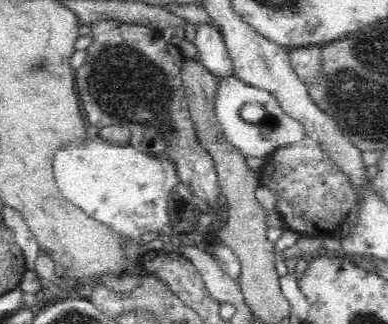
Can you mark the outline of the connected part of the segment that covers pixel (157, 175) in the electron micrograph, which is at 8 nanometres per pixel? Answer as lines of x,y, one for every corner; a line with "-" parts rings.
99,137
88,139
83,147
59,151
54,159
54,177
65,200
71,201
93,220
137,242
142,242
141,236
150,231
166,235
169,224
168,200
172,200
175,187
181,183
175,161
160,158
131,145
107,145

